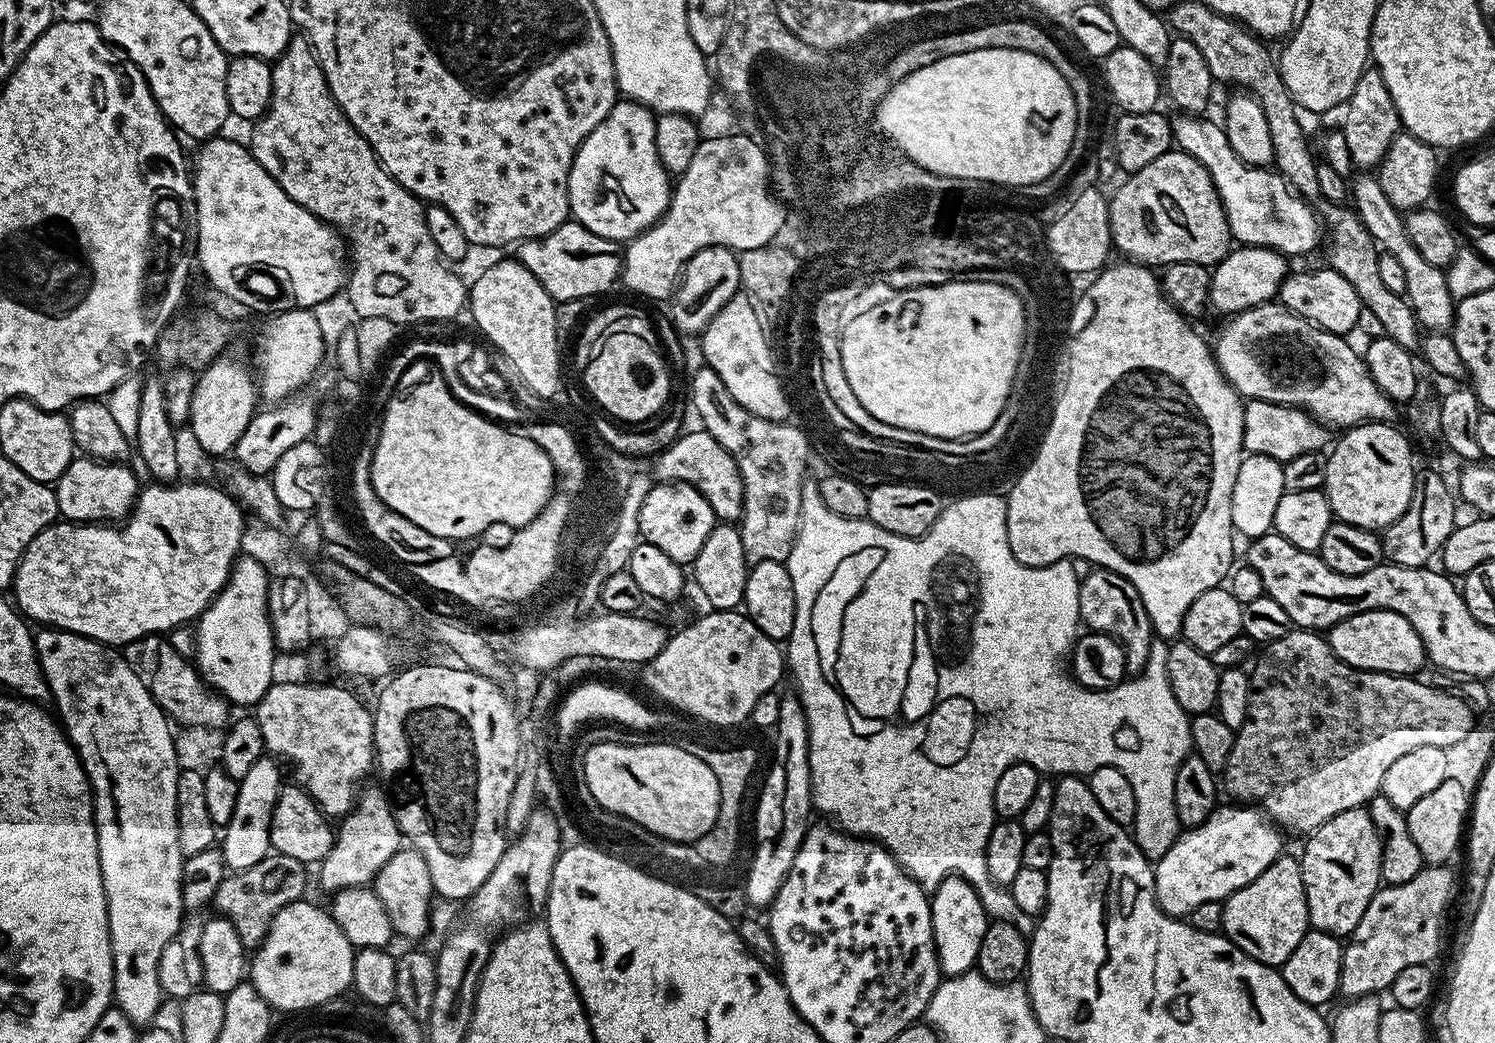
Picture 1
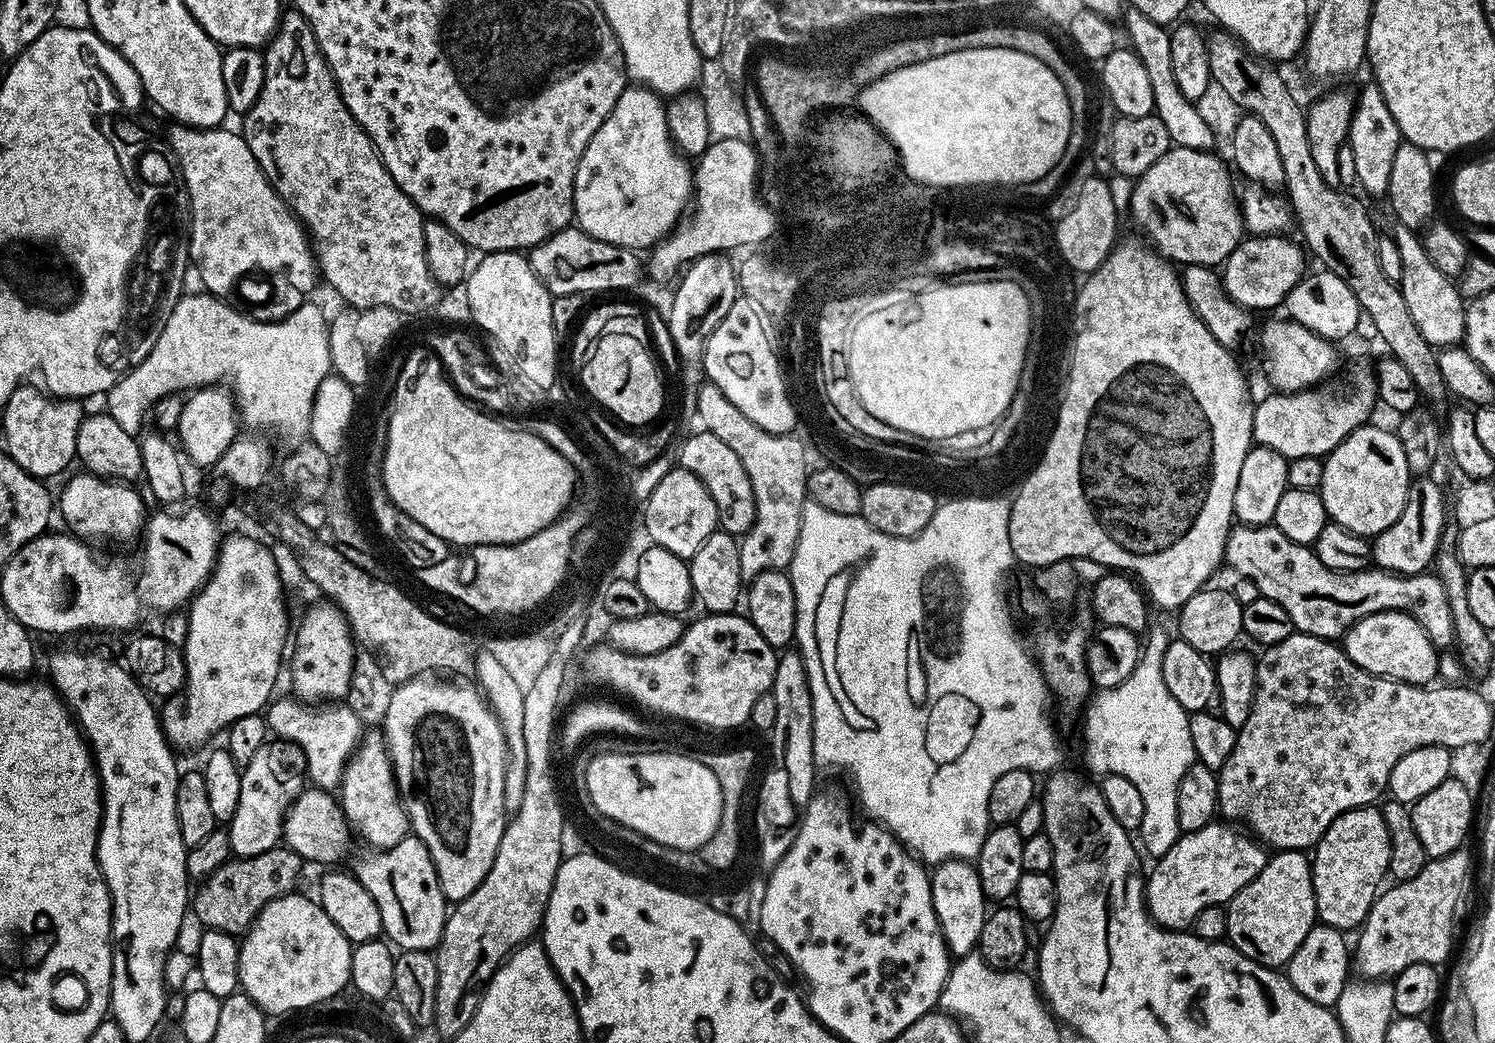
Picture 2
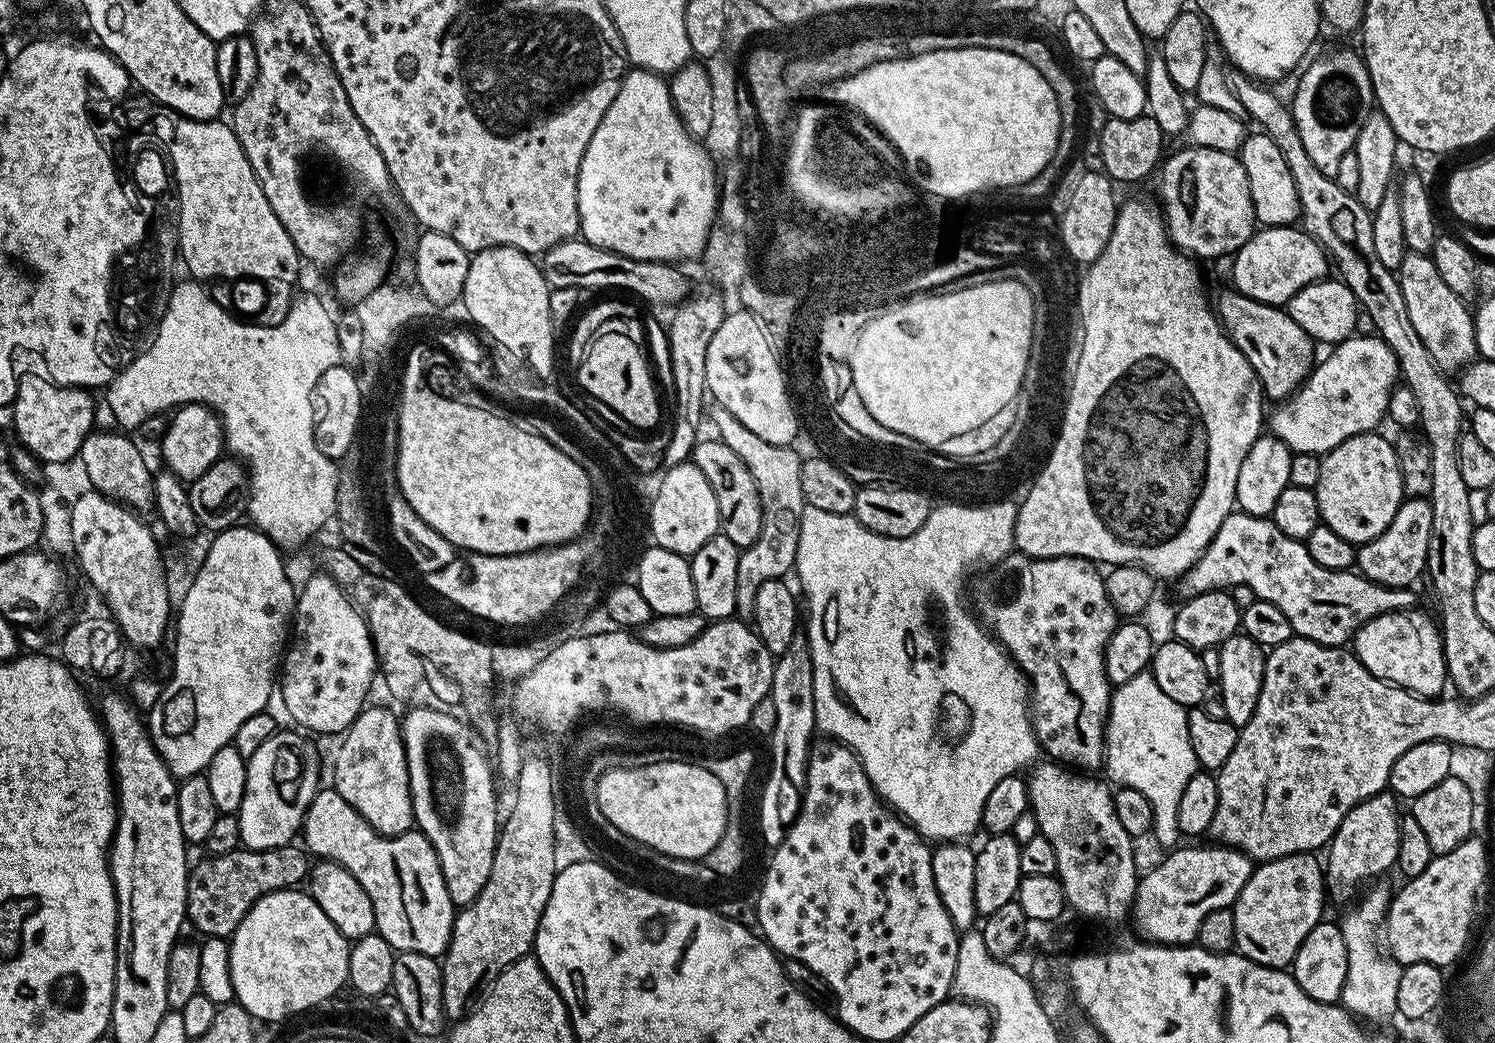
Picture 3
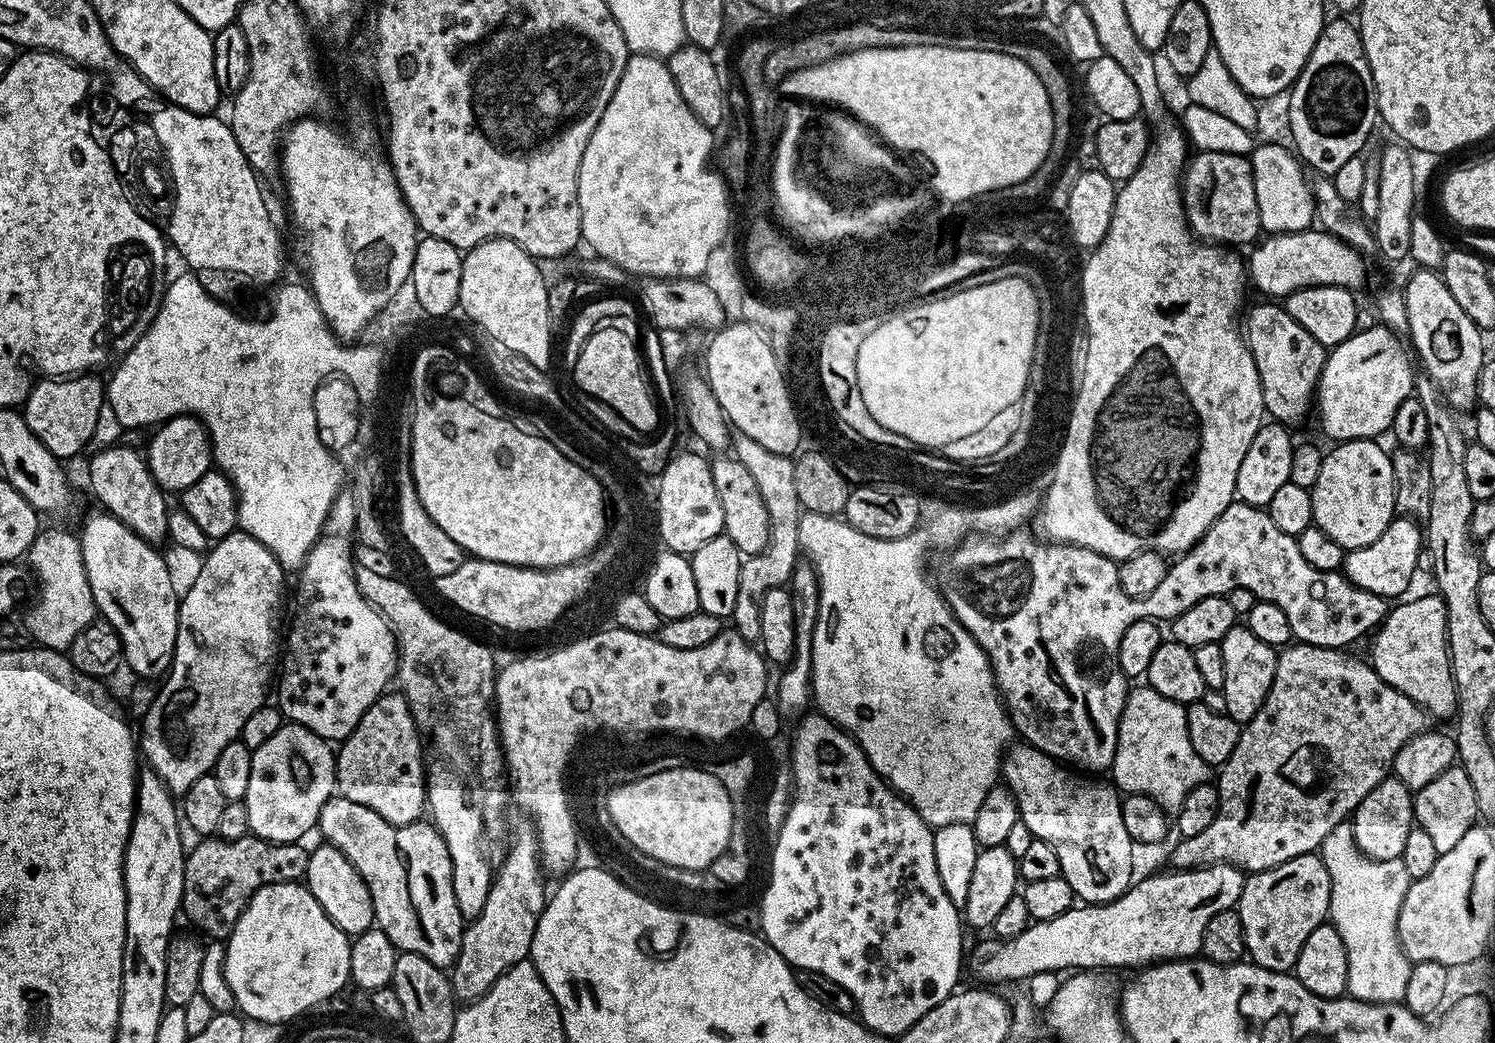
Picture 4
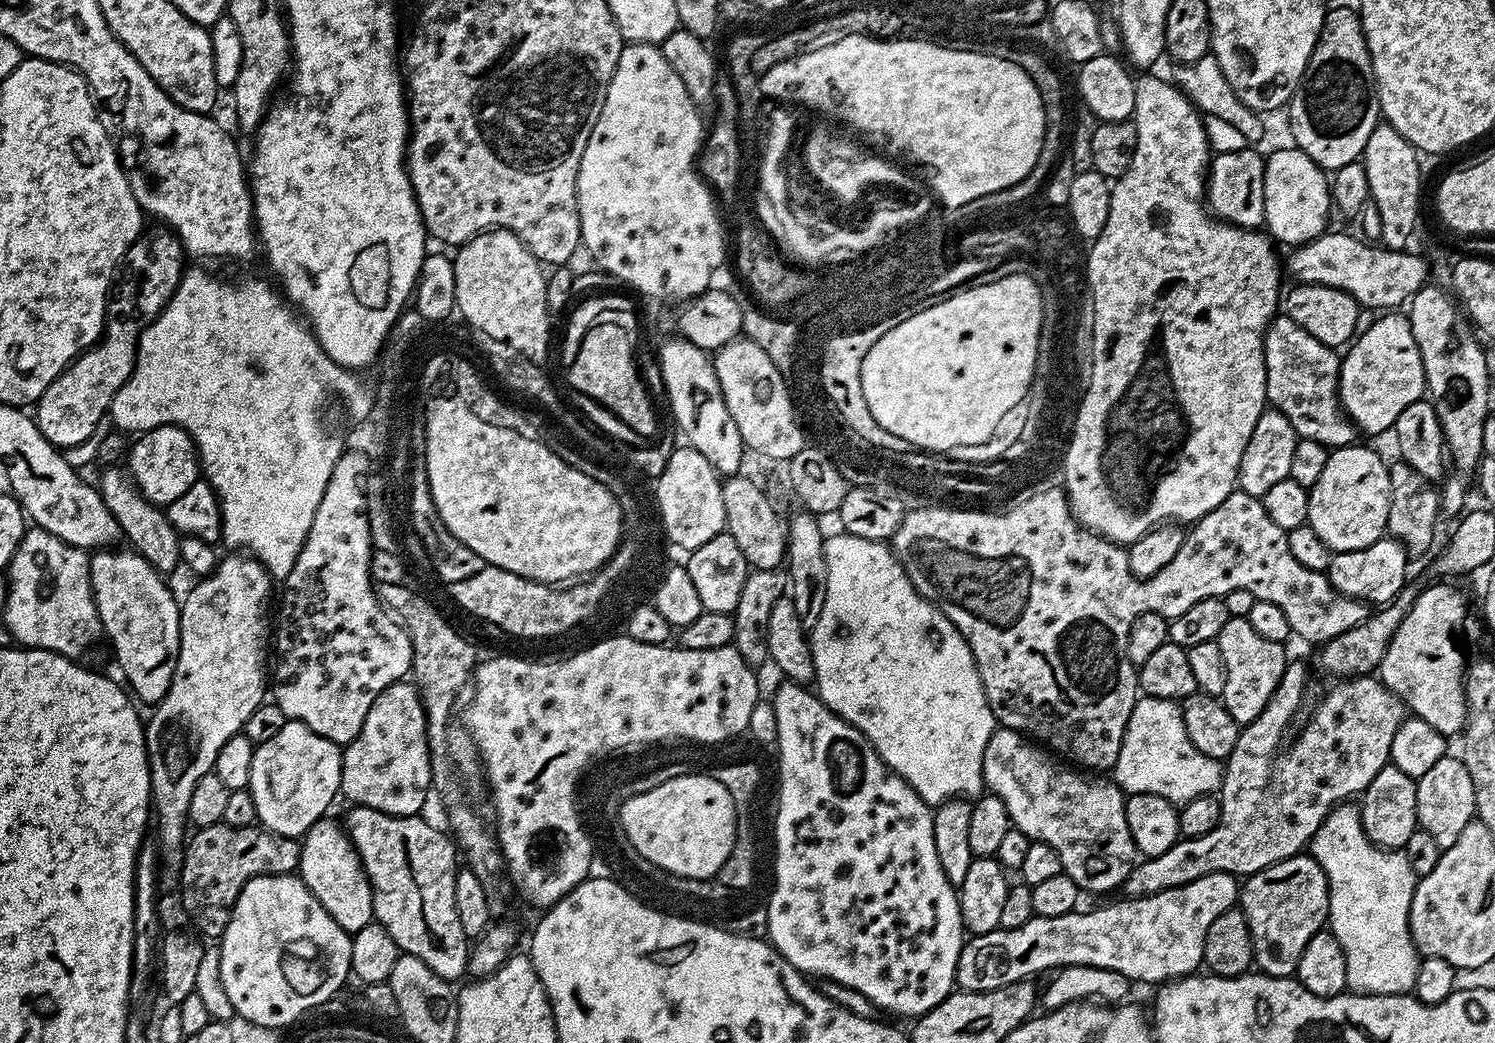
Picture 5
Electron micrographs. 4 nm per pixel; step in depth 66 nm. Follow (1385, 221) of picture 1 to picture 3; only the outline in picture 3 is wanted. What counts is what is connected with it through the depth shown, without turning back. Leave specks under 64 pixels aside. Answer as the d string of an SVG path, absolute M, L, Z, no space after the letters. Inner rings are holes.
M1409 251L1398 269L1398 279L1406 302L1406 314L1410 314L1410 323L1418 330L1418 338L1422 338L1426 350L1430 350L1430 358L1434 358L1436 365L1448 374L1467 368L1478 356L1474 316L1470 308L1468 312L1469 305L1446 286L1431 255Z

